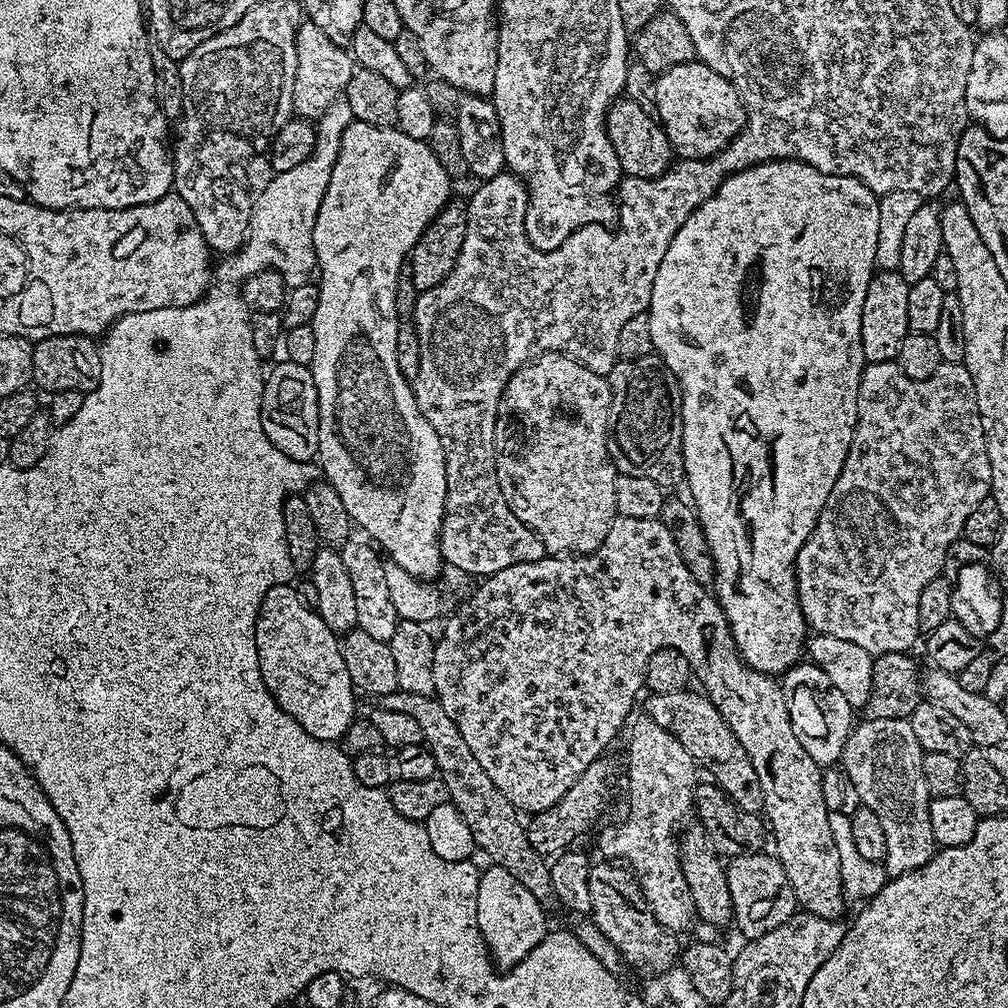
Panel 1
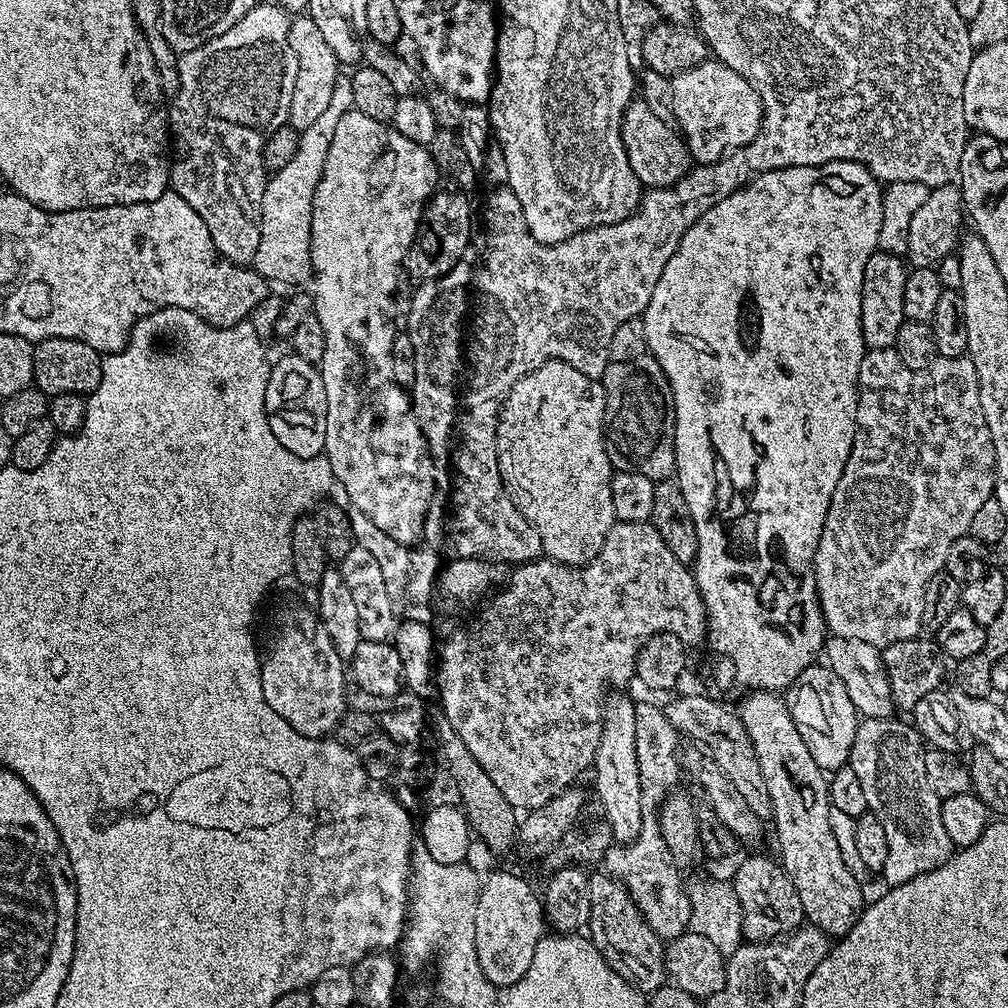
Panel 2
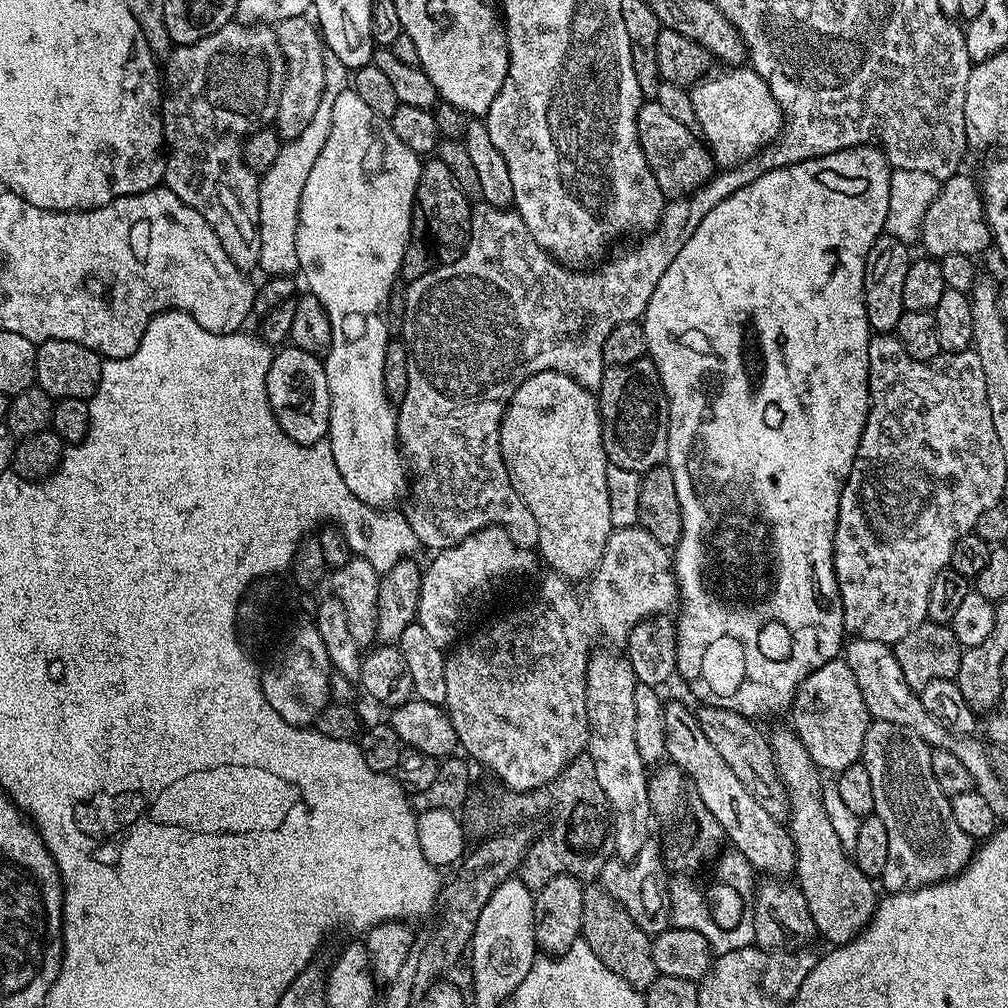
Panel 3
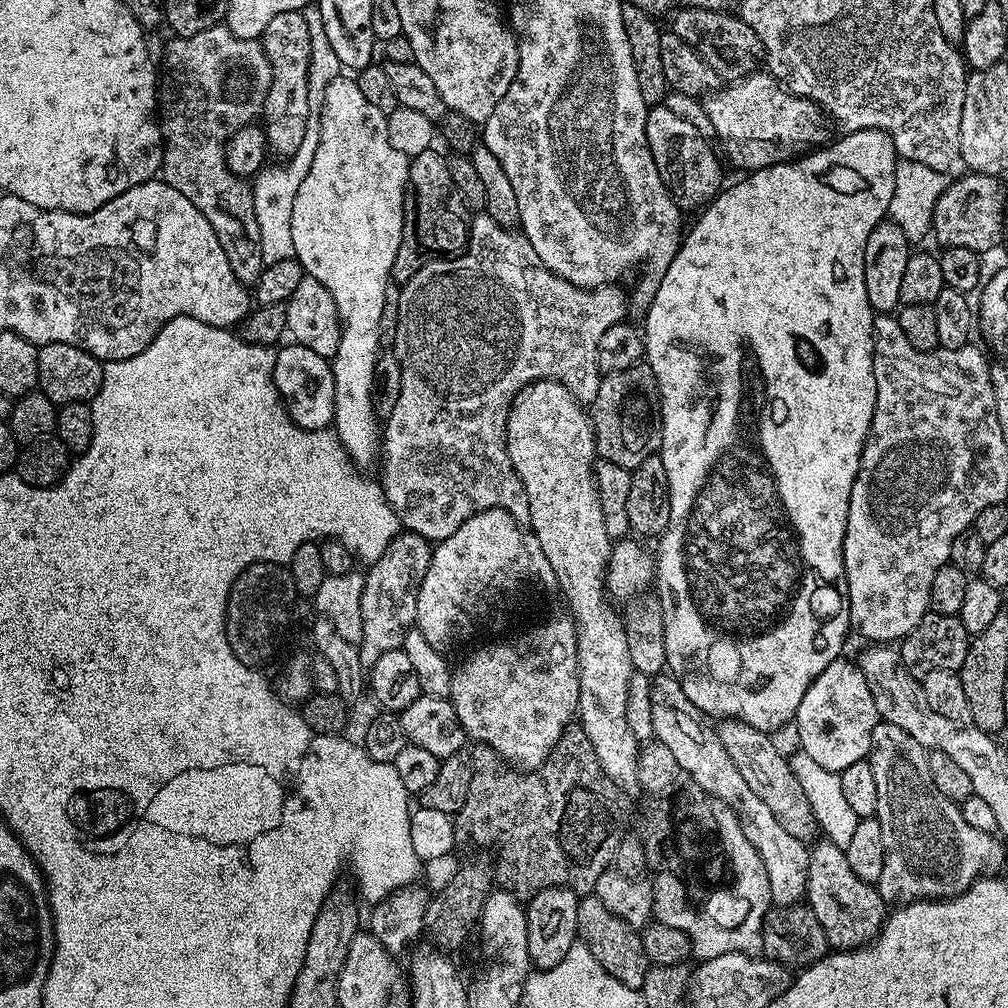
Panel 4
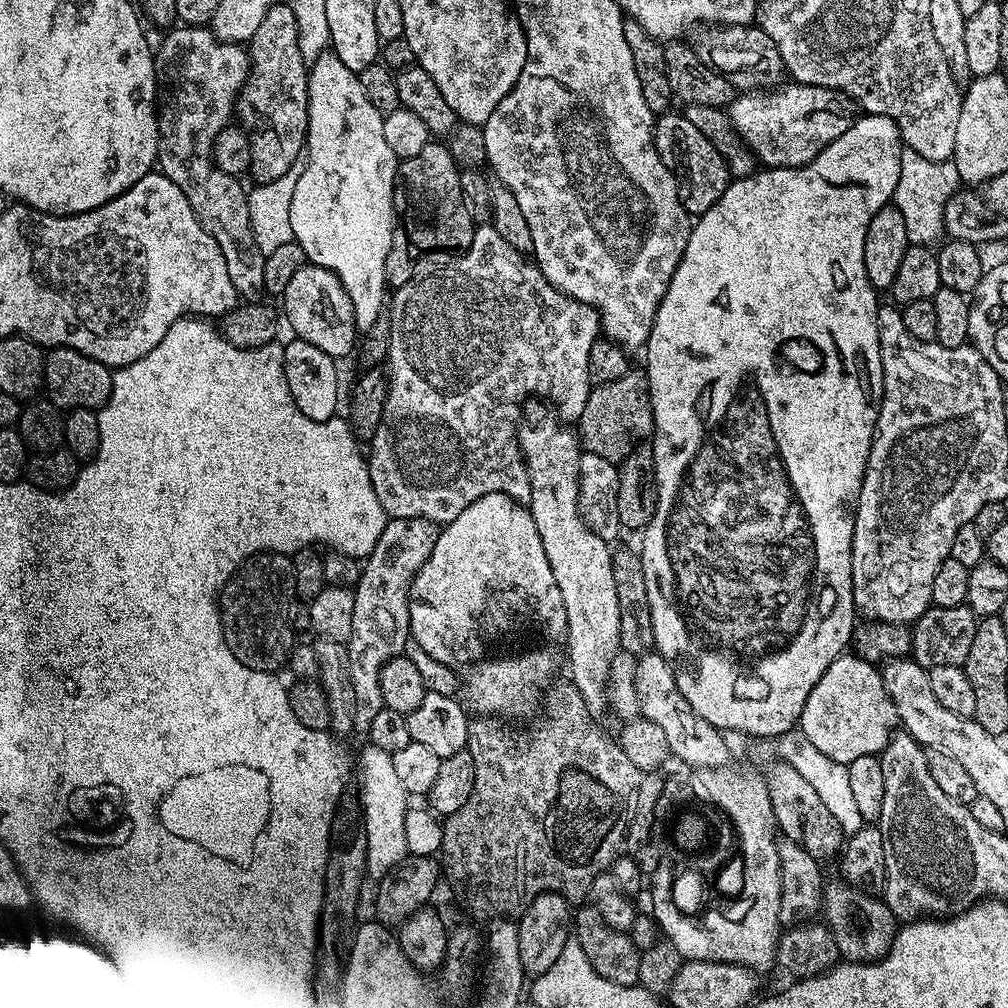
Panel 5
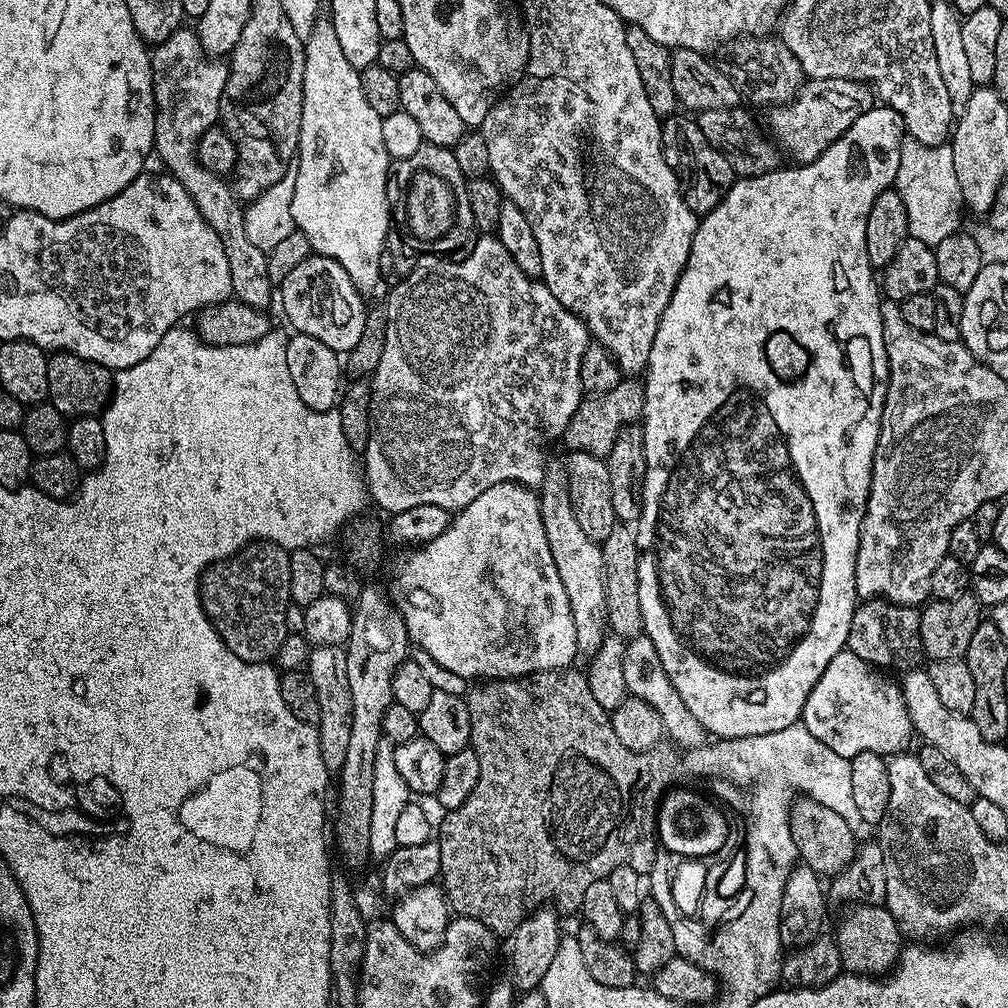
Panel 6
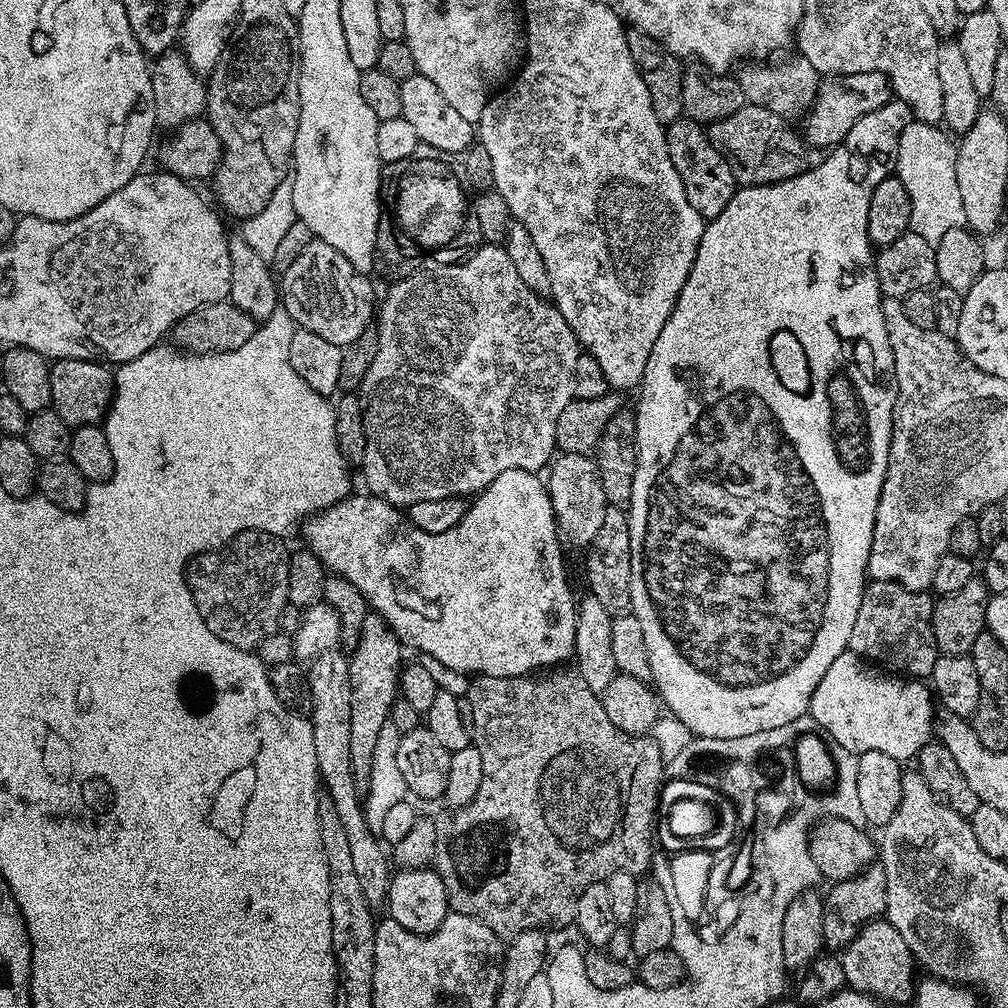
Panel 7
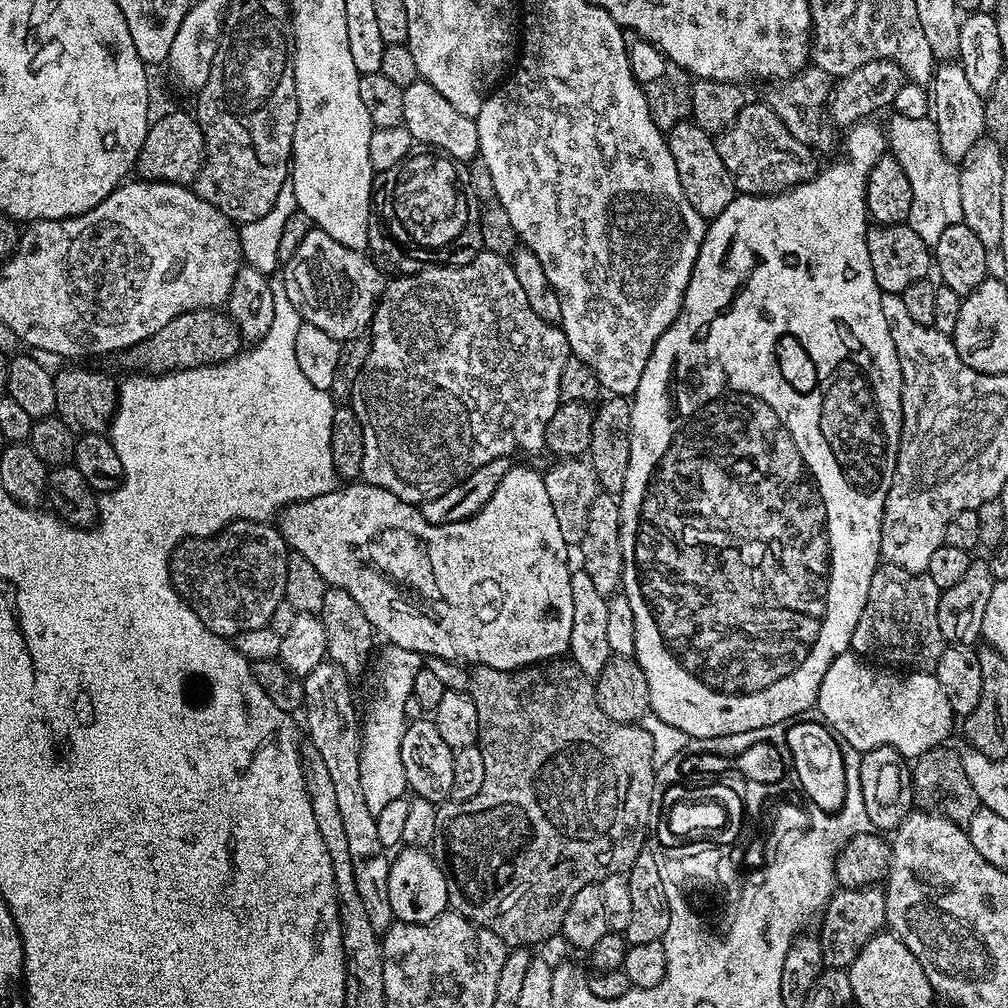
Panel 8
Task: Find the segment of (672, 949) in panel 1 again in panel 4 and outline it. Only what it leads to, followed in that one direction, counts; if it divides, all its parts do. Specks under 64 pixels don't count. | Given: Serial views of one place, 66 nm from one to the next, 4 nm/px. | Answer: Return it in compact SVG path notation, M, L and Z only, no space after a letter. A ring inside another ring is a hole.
M584 894L580 896L578 906L578 940L594 954L596 961L606 970L606 974L613 976L622 986L643 989L644 979L650 967L646 951L643 949L643 938L637 929L631 928L618 914L610 914L606 906L595 894Z

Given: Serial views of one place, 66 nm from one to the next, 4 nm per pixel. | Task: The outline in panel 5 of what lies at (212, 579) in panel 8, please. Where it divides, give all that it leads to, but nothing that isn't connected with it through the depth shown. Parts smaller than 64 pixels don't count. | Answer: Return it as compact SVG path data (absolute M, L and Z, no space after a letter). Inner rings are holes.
M261 552L245 560L228 577L223 588L218 596L218 607L226 646L230 646L238 662L254 670L275 673L276 667L289 659L293 643L292 628L288 625L292 620L292 600L296 596L292 556Z

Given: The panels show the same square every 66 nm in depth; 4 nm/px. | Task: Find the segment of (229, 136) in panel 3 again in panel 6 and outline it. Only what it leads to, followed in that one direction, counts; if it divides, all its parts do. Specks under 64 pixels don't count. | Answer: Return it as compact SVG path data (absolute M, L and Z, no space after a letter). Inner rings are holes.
M181 26L176 29L170 38L166 38L160 44L151 49L152 57L152 89L154 90L154 102L156 103L156 142L154 145L155 155L160 155L160 160L165 164L167 175L176 179L190 194L194 206L202 214L202 218L218 234L222 242L222 250L226 250L226 262L230 262L230 286L232 287L232 296L240 300L246 306L259 308L261 310L271 309L274 304L274 281L270 278L268 269L268 258L266 253L250 238L246 238L246 222L244 221L244 208L238 199L233 185L228 184L223 175L214 173L200 164L200 158L196 154L196 147L200 138L208 128L217 127L221 119L220 99L224 96L225 80L228 77L227 67L223 63L215 64L215 59L209 58L204 49L200 47L200 38L195 31L192 32L187 26Z

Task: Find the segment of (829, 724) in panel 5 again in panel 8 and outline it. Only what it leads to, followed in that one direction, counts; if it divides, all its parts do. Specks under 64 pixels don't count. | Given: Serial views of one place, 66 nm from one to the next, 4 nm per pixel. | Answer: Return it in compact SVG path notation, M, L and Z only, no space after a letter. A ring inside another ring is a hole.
M849 650L830 662L830 670L826 670L822 678L815 707L828 724L832 724L834 730L842 734L842 738L846 738L846 742L850 742L850 746L854 746L861 754L878 746L890 746L906 758L915 758L926 750L941 747L947 741L944 739L952 732L954 713L950 698L946 698L946 690L942 690L942 682L938 682L936 675L928 670L908 670L903 673L905 676L899 676L896 672L899 671L877 666Z

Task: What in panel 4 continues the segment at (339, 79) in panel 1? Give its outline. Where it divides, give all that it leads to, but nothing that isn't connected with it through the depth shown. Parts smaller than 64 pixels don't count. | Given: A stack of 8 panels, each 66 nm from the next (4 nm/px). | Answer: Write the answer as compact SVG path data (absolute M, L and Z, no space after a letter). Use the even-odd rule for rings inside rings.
M304 12L278 14L266 26L262 37L264 53L272 67L272 85L268 97L264 99L262 127L268 134L268 147L277 157L287 158L298 150L302 137L306 134L306 122L310 110L308 97L308 47L310 30Z

